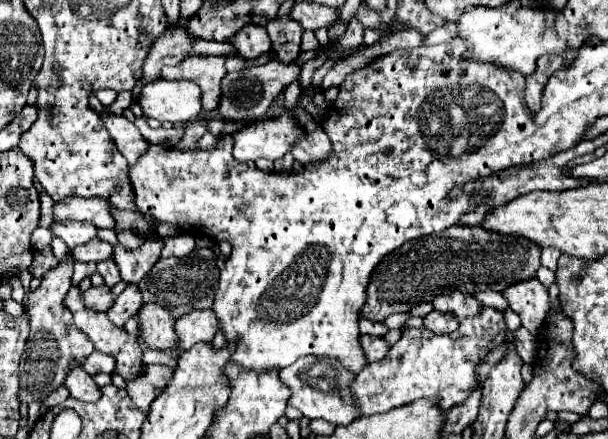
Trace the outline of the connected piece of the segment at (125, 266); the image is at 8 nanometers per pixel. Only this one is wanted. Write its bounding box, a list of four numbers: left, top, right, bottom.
[98,229,163,283]

